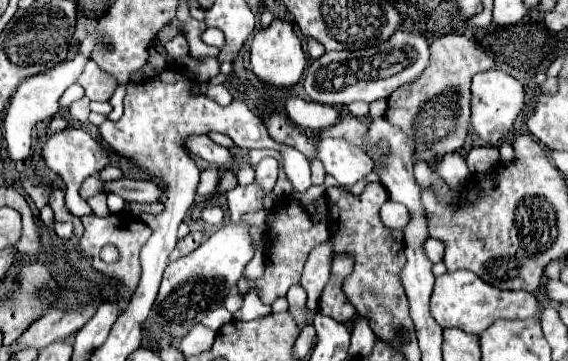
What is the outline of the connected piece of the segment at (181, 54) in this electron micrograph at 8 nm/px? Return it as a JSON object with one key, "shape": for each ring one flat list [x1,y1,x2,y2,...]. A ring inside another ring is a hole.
{"shape":[[183,34,175,36,173,40,169,40,165,44,165,50,167,50,167,54,171,58,185,58,185,56,189,56,189,46,187,46,187,40,185,40]]}

